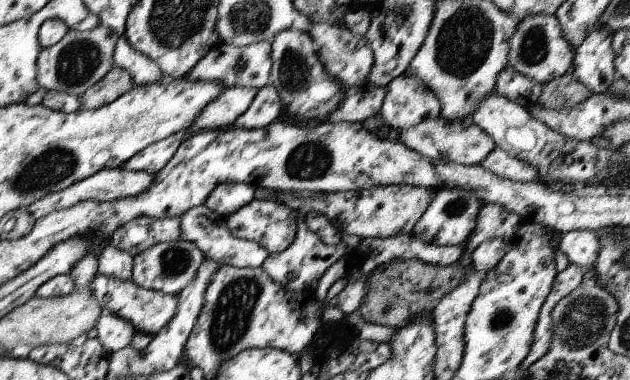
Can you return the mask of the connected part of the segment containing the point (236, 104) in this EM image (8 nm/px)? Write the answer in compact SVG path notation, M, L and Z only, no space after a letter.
M251 87L225 88L199 113L190 124L185 136L201 130L217 130L233 126L257 94Z

